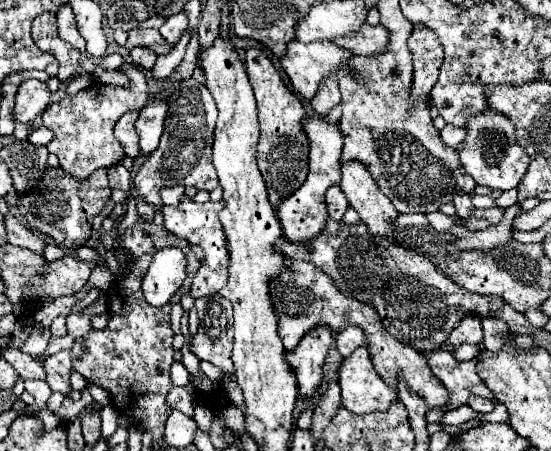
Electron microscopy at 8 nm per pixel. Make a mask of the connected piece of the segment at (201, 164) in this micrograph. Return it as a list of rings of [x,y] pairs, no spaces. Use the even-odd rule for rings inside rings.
[[[194,78],[174,86],[168,98],[168,114],[164,120],[164,134],[160,146],[146,158],[138,174],[134,176],[136,194],[152,206],[160,204],[160,190],[166,186],[192,186],[196,190],[214,190],[218,176],[212,164],[212,142],[216,124],[216,104],[204,84]]]

